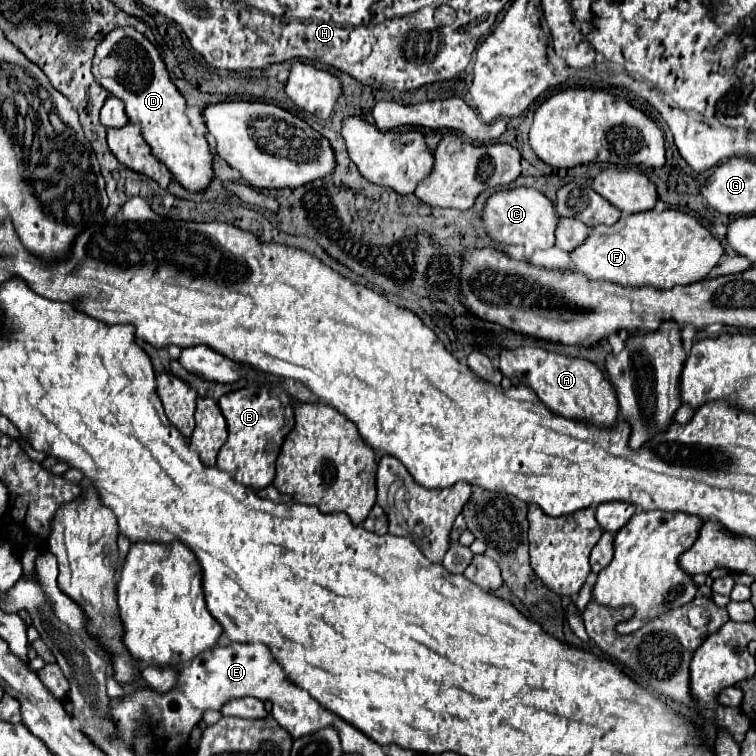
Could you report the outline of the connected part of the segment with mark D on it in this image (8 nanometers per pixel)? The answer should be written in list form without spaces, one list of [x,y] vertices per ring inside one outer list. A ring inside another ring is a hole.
[[[132,25],[116,27],[98,43],[94,63],[92,63],[92,73],[104,89],[108,89],[112,95],[116,95],[118,99],[124,101],[124,109],[126,109],[130,123],[138,123],[142,127],[142,137],[150,145],[152,155],[156,159],[160,159],[162,163],[166,163],[166,167],[170,169],[174,179],[190,191],[202,191],[212,179],[212,155],[208,151],[206,137],[198,135],[196,129],[190,125],[190,119],[186,117],[186,99],[180,95],[176,85],[170,81],[166,63],[164,63],[160,51],[156,49],[156,45],[152,45],[146,39],[146,35],[140,33]]]

